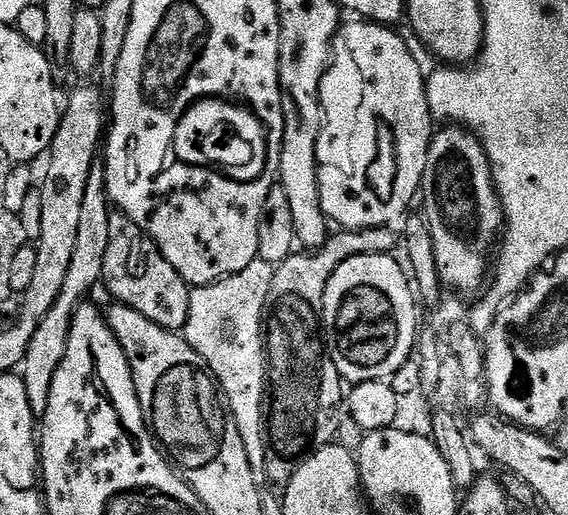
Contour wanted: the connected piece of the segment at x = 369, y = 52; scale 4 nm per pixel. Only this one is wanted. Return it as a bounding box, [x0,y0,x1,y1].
[315,19,435,229]

